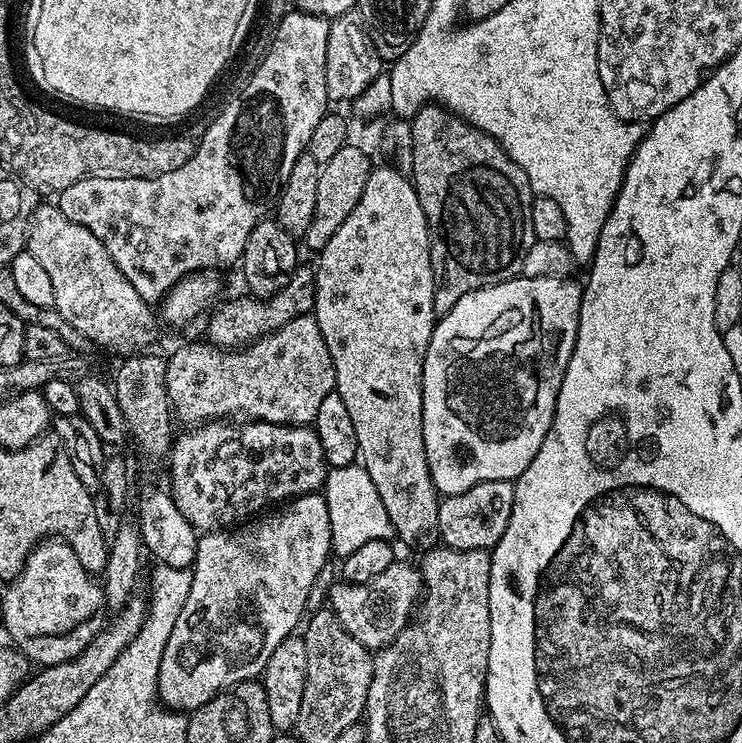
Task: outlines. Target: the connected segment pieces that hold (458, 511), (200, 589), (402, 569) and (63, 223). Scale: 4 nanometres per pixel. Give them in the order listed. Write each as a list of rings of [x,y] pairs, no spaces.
[[[491,480],[478,482],[478,486],[470,486],[470,490],[462,494],[443,497],[438,510],[440,540],[450,548],[495,548],[510,522],[515,489],[515,483],[511,480]]]
[[[320,494],[290,499],[283,505],[282,509],[284,512],[272,510],[267,514],[257,515],[255,518],[249,519],[243,526],[230,527],[223,531],[205,531],[199,537],[196,561],[191,566],[190,598],[186,598],[186,606],[182,606],[182,610],[178,614],[178,622],[174,622],[174,631],[170,634],[170,642],[166,642],[166,650],[162,650],[162,666],[158,670],[158,699],[164,707],[191,714],[206,702],[213,700],[219,692],[224,692],[244,680],[257,679],[263,673],[266,662],[270,662],[270,654],[274,654],[278,642],[282,642],[288,636],[293,635],[301,627],[306,616],[311,587],[314,586],[319,572],[329,563],[328,556],[333,555],[330,510],[326,506],[323,495]]]
[[[395,560],[370,584],[335,581],[329,590],[328,604],[352,638],[370,650],[379,650],[392,643],[399,632],[409,625],[422,595],[421,571],[415,565]]]
[[[37,203],[28,225],[26,250],[49,274],[54,288],[55,307],[66,322],[83,334],[93,345],[101,344],[127,358],[153,347],[158,316],[153,305],[130,286],[126,274],[114,266],[106,246],[78,222],[70,222],[55,204]]]

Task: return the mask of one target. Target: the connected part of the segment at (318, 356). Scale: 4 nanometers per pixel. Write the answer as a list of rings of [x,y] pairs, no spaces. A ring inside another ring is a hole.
[[[315,315],[299,316],[269,336],[261,336],[239,350],[217,348],[211,342],[188,344],[167,357],[166,390],[172,415],[184,426],[197,426],[221,418],[247,418],[249,421],[264,420],[266,423],[287,425],[311,425],[318,414],[318,405],[326,394],[334,391],[336,375],[330,350],[326,350],[326,338],[318,330]]]

